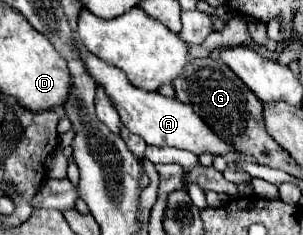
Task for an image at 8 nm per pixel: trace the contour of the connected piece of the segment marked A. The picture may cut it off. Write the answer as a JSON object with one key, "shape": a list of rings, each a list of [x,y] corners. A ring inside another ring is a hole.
{"shape":[[[73,38],[73,48],[79,52],[79,58],[83,60],[89,76],[95,80],[97,86],[103,86],[107,98],[113,102],[115,110],[121,116],[121,122],[125,124],[125,128],[137,136],[141,136],[147,144],[153,146],[175,146],[175,148],[183,148],[189,150],[193,154],[201,154],[201,152],[211,152],[211,154],[225,154],[231,152],[233,148],[227,146],[223,140],[219,140],[219,136],[211,134],[211,128],[191,110],[191,106],[181,104],[179,100],[171,100],[165,98],[161,94],[151,94],[145,90],[135,88],[127,76],[123,74],[123,70],[119,70],[113,64],[107,64],[105,60],[101,60],[99,56],[91,54],[83,44],[79,44],[79,40]]]}

